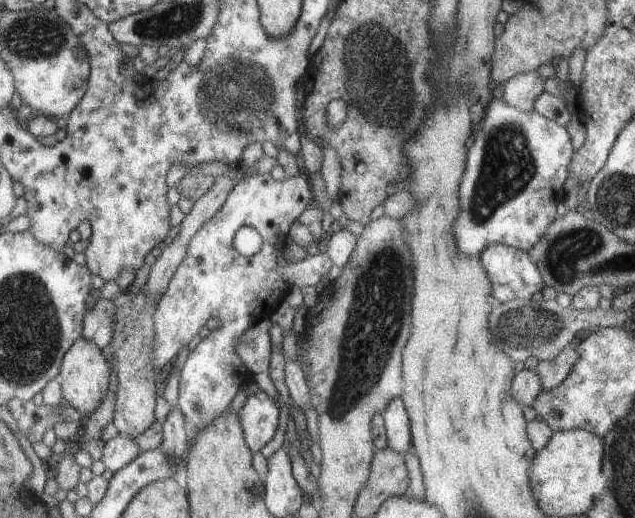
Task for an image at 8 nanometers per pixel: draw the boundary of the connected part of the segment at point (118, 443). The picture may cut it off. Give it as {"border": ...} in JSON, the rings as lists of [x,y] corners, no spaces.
{"border":[[[117,434],[104,442],[101,463],[105,469],[117,473],[123,469],[134,457],[137,457],[140,449],[137,443],[126,434]]]}

